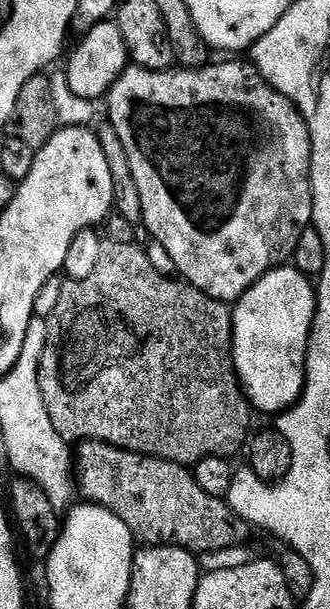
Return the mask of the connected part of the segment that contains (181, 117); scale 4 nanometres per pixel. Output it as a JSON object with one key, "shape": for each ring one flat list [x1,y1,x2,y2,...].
{"shape":[[218,62,215,66,202,66,199,70,178,70,179,68,171,68,168,70,145,70,139,66,130,64,121,76,112,83,109,93,104,98,106,110,110,113,108,125,114,129,116,136,120,136,120,144,124,144,124,152,128,152,128,164,132,167,132,176,136,180,136,188,140,188,140,208,142,209,141,225,146,226,146,230,152,237,158,241,158,246,164,253,170,257,170,262,179,270,177,273,181,275,185,281,191,286,195,286,200,292,204,292,208,296,212,296,217,302,233,304,239,298,244,296,244,292,248,292,248,288,256,280,263,278,269,270,275,266,289,263,294,257,294,249,300,240,300,236,311,225,314,216,314,204,310,201,310,135,307,132,306,124,298,117,298,110,291,106,290,102,280,92,276,92,271,86,260,77,257,70,246,66,242,62]]}

